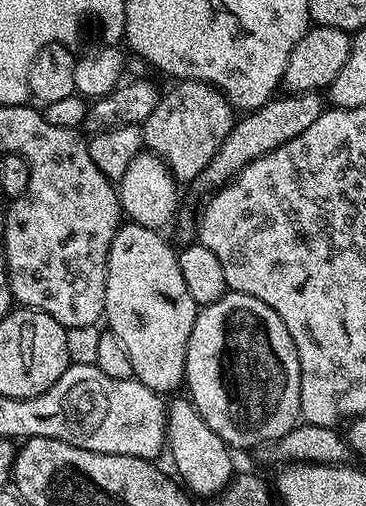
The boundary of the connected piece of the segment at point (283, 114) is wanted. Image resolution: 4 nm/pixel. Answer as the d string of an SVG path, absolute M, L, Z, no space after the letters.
M297 92L294 94L279 94L267 101L254 112L240 115L231 128L229 138L221 142L221 150L213 154L209 166L199 176L198 187L218 190L224 184L235 179L236 174L243 169L246 164L269 154L277 146L297 138L297 134L305 134L317 118L325 111L325 100L323 104L322 95L319 92Z

